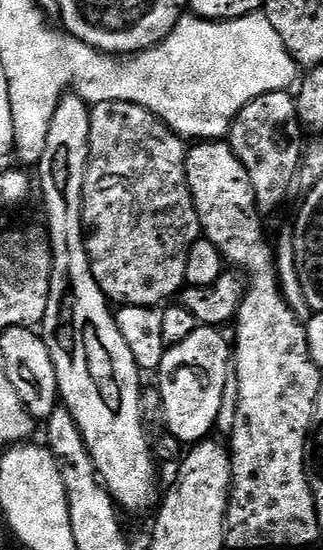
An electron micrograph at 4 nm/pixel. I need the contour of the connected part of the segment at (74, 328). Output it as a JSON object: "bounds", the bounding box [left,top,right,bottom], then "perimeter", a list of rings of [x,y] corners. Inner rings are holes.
{"bounds":[38,94,158,512],"perimeter":[[[65,94],[64,97],[58,102],[58,106],[54,110],[54,118],[50,118],[50,130],[46,130],[46,150],[42,150],[42,158],[40,159],[38,165],[38,171],[40,171],[40,180],[38,176],[38,196],[40,192],[40,196],[44,199],[44,216],[48,219],[48,224],[46,223],[46,231],[48,234],[48,240],[52,243],[52,277],[50,278],[50,298],[46,302],[46,314],[44,315],[44,319],[42,321],[42,335],[44,341],[46,342],[46,346],[50,350],[50,358],[54,362],[54,370],[58,374],[58,386],[60,387],[60,400],[62,401],[63,407],[67,408],[68,412],[75,418],[76,425],[78,426],[78,430],[82,434],[82,438],[86,442],[86,446],[88,447],[88,453],[92,456],[92,461],[94,462],[94,466],[98,470],[98,474],[100,475],[100,479],[104,482],[104,487],[108,489],[108,493],[112,495],[113,500],[116,501],[117,505],[121,509],[129,508],[132,512],[144,512],[148,507],[155,505],[158,500],[158,492],[156,496],[156,460],[152,457],[152,448],[148,445],[148,436],[144,433],[144,412],[140,409],[140,379],[142,379],[142,373],[140,368],[134,362],[134,354],[130,354],[130,346],[126,346],[126,342],[122,339],[122,333],[118,331],[118,326],[116,325],[116,318],[114,315],[113,305],[110,303],[107,296],[104,295],[104,291],[100,289],[98,286],[98,282],[94,278],[94,274],[92,273],[92,267],[90,266],[90,258],[88,257],[88,245],[86,243],[86,237],[84,234],[84,183],[86,182],[86,170],[88,169],[88,155],[90,154],[90,105],[86,103],[81,96],[77,96],[75,94]]]}

